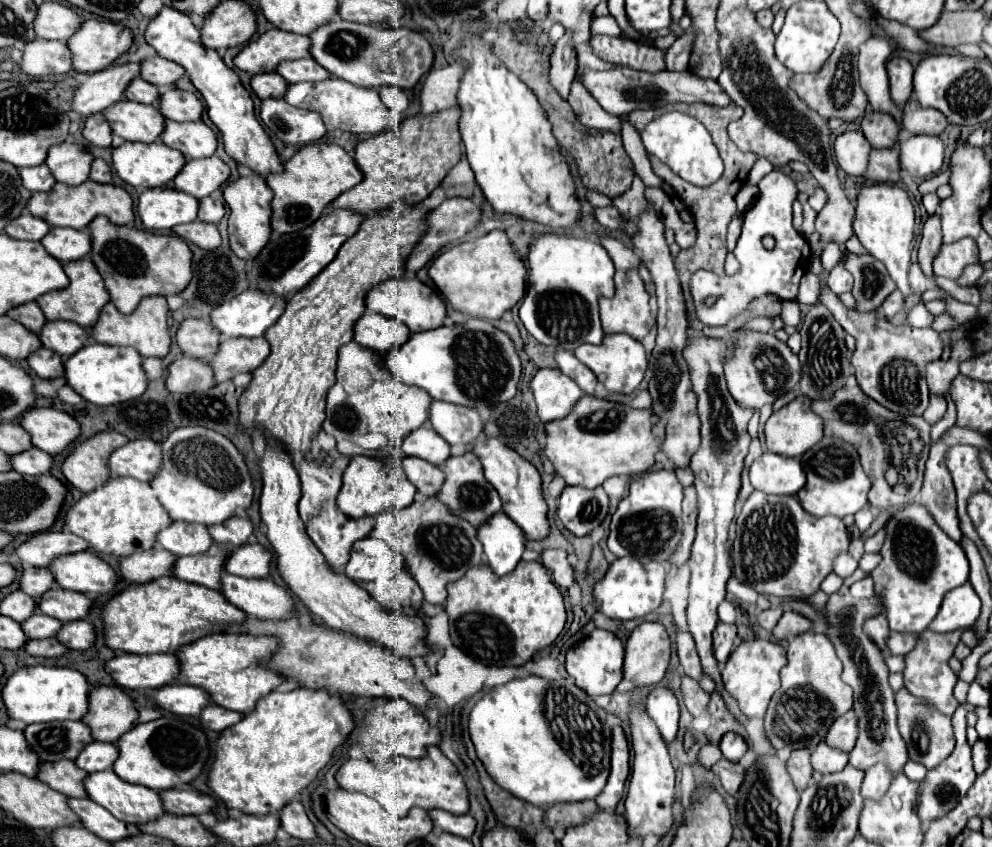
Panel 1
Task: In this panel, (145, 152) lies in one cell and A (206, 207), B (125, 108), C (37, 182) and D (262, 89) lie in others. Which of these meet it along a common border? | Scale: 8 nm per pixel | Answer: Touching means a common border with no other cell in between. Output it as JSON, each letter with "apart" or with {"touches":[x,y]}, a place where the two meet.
{"A":"apart","B":{"touches":[142,141]},"C":"apart","D":"apart"}

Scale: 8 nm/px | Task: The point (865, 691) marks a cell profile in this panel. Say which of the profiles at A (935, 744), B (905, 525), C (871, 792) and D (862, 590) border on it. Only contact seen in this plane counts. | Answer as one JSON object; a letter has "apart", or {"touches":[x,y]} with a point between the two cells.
{"A":{"touches":[897,727]},"B":{"touches":[881,599]},"C":{"touches":[884,768]},"D":{"touches":[858,597]}}

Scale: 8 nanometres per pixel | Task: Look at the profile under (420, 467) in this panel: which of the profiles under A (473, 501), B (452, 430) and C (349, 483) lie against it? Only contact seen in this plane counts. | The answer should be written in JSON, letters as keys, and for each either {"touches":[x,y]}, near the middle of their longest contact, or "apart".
{"A":{"touches":[443,482]},"B":"apart","C":{"touches":[406,475]}}

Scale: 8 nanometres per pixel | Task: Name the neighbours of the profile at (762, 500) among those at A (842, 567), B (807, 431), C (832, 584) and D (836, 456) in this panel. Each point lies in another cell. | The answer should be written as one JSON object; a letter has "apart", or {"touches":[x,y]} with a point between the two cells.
{"A":{"touches":[836,557]},"B":"apart","C":{"touches":[823,579]},"D":{"touches":[807,511]}}

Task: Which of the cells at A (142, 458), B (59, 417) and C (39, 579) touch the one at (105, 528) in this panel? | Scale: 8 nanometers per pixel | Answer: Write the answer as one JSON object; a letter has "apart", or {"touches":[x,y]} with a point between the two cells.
{"A":{"touches":[131,477]},"B":"apart","C":"apart"}

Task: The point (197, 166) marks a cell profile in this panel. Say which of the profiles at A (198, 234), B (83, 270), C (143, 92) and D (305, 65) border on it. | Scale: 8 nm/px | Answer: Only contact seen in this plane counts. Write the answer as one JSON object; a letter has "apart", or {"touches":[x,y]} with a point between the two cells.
{"A":"apart","B":"apart","C":"apart","D":"apart"}

